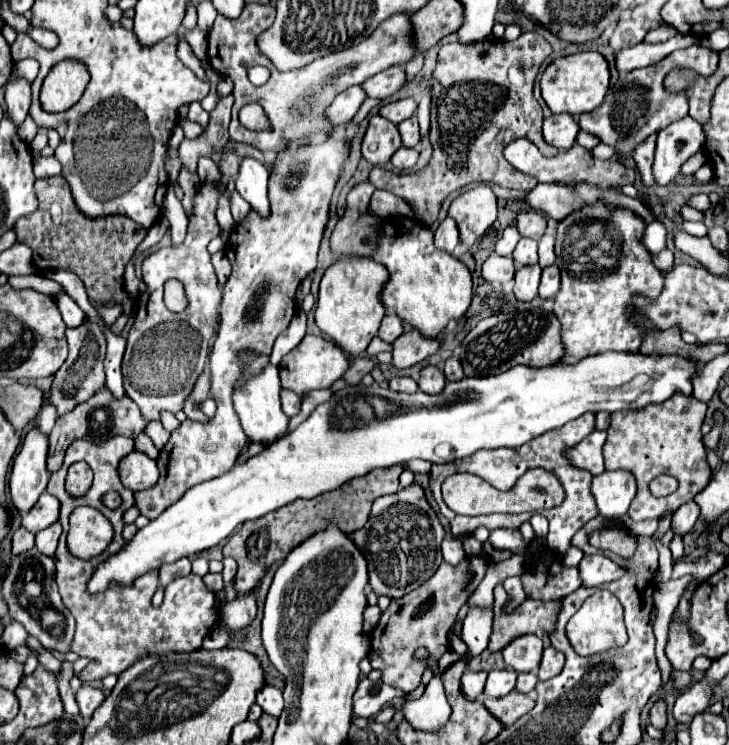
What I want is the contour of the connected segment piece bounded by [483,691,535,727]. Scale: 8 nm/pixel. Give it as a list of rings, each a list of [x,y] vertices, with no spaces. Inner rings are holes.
[[[511,691],[509,695],[499,699],[491,699],[491,697],[483,699],[483,705],[489,709],[493,717],[497,717],[503,723],[503,727],[513,725],[521,715],[525,715],[533,707],[533,703],[535,701],[531,697],[521,695],[517,691]]]

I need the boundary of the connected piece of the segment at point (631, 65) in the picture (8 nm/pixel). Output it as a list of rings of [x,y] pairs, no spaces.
[[[675,35],[673,39],[665,41],[665,43],[637,43],[633,47],[625,47],[621,51],[615,53],[615,67],[619,73],[629,73],[633,69],[641,69],[653,63],[659,63],[661,59],[665,59],[665,55],[677,51],[677,49],[685,49],[691,47],[693,43],[697,43],[697,39],[693,39],[693,35]]]

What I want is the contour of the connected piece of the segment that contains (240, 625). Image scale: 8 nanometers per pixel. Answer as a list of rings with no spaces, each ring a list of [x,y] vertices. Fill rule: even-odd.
[[[249,591],[245,595],[237,595],[233,601],[227,601],[221,609],[221,617],[233,631],[241,631],[249,627],[249,623],[255,619],[257,605],[255,605],[255,591]]]

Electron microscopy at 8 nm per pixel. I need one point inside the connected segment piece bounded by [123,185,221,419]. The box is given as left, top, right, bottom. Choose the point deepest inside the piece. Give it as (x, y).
(166, 352)

